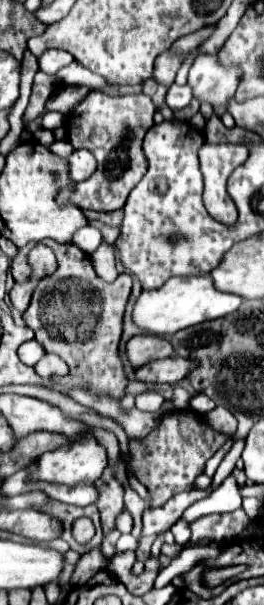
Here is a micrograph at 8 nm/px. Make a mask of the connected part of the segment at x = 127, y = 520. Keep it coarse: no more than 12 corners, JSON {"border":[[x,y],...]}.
{"border":[[125,510],[117,516],[115,526],[119,532],[129,534],[133,518]]}

